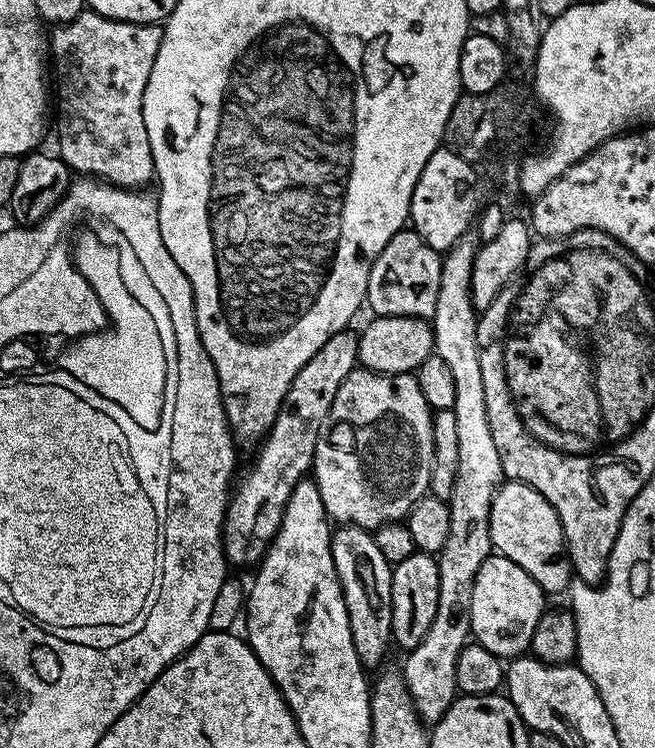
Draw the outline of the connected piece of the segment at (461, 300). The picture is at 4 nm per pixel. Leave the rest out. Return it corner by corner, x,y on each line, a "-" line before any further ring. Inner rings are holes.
465,238
443,253
440,262
438,302
430,318
435,355
446,361
446,366
450,366
454,377
454,406
451,409
458,422
458,474
454,478
454,490
446,502
450,510
450,538
446,538
446,546
438,553
438,610
434,614
430,630
426,630
426,638
422,638
422,642
418,642
418,646
414,646
405,655
408,657
404,660
404,668
402,667
402,675
410,690
410,698
414,702
416,712
428,726
435,726
444,717
446,710
458,695
458,654
462,654
465,644
469,643
472,636
470,602
474,598
474,578
482,562
486,562
486,558
494,552
490,542
490,506
494,502
496,491
506,480
502,470
502,458
498,458
498,446
494,446
494,434
490,434
490,422
486,414
486,389
482,386
482,366
478,362
478,310
472,304
472,271
477,247
475,239

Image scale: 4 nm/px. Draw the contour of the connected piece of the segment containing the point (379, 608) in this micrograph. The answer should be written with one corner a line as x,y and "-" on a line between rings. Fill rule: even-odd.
340,526
332,534
332,557
336,573
340,579
340,589
346,602
346,614
350,618
350,634
354,638
354,650
358,650
360,664
365,670
379,669
388,656
388,644
393,643
392,638
392,570
393,565
382,558
378,550
375,535
367,528
355,526

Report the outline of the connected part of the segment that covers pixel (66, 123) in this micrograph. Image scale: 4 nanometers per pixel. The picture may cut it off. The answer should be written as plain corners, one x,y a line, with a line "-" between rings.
91,10
80,12
70,23
58,24
51,29
50,76
54,81
54,132
56,128
56,144
60,147
58,155
73,173
91,174
101,181
129,190
143,189
144,183
153,179
154,158
150,154
150,138
146,138
146,122
142,118
142,94
146,90
146,82
150,82
150,70
154,70
154,58
158,58
158,46
162,46
163,33
164,29
160,24
135,24
111,20

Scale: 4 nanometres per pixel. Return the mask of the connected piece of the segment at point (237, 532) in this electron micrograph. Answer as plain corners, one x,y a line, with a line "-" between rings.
345,330
334,334
298,370
290,390
280,407
278,418
259,445
260,453
256,456
256,465
244,476
240,485
235,485
228,501
228,512
224,515
224,555
229,565
259,565
272,539
278,534
286,502
300,480
305,479
312,471
314,450
318,446
320,432
328,421
330,406
334,406
334,394
338,386
358,367
360,358
360,341
357,333

